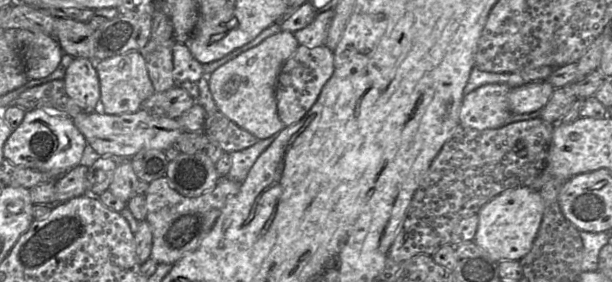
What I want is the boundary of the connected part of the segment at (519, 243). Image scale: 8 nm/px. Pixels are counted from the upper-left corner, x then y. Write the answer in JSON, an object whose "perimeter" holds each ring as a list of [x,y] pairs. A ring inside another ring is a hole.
{"perimeter":[[[531,186],[517,187],[495,196],[477,215],[475,244],[495,262],[519,261],[531,250],[539,231],[543,218],[543,199],[540,192]]]}

